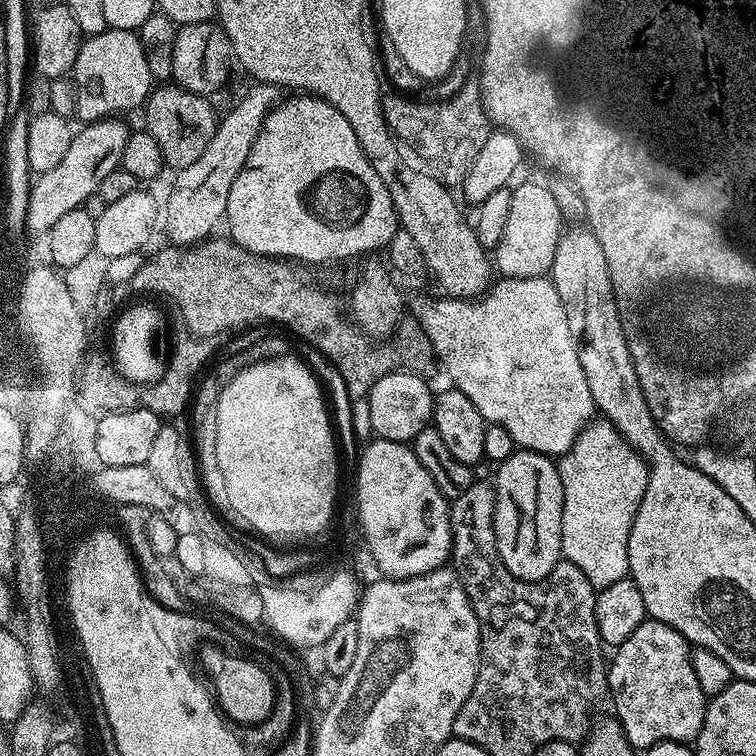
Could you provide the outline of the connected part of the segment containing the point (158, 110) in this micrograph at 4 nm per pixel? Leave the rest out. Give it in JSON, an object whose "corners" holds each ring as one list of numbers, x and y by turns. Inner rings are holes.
{"corners":[[168,82,163,86,153,87,143,105,143,127,158,142,158,150,162,150,162,158,169,169,179,170,190,166,210,146,210,138,214,138,214,130,218,123,218,112,212,109,213,101,206,96,199,96,190,90]]}

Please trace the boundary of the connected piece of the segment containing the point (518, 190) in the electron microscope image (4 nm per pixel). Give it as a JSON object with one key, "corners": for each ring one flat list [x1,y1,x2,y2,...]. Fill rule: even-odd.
{"corners":[[532,182,518,184,512,188,505,233,492,254,497,273,513,280,549,273,562,235,562,219,551,189,547,185,544,187]]}

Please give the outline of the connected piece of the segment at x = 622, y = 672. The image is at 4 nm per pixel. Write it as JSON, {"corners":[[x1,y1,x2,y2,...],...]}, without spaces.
{"corners":[[646,618,638,630,634,630,634,634,630,634,630,638,626,638,626,642,619,644,613,652,616,653,612,656,612,665,606,668,608,692,616,707,614,715,633,749,643,750,664,740,695,741,696,735,702,730,706,698,702,694,702,686,698,686,698,677,694,675,692,648,682,633,662,622]]}

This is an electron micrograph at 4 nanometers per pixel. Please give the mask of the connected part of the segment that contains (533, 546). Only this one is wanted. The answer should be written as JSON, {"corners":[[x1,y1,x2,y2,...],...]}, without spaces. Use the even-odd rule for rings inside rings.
{"corners":[[517,450,495,465,494,534,498,554,519,580,546,580,561,563,563,490,557,461,540,452]]}

